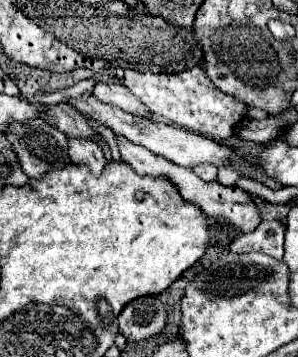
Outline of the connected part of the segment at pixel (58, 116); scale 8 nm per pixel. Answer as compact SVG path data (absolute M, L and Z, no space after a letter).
M61 102L61 104L53 104L53 106L45 106L47 110L43 112L45 114L45 120L65 132L69 138L91 138L95 132L91 130L91 126L87 124L87 120L81 116L79 110L75 110L71 104L67 102Z

